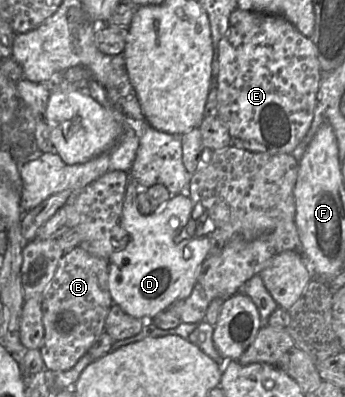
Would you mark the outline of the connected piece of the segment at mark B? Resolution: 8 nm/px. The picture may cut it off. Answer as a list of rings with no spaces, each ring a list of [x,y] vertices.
[[[77,246],[60,259],[57,270],[40,301],[44,336],[40,353],[48,370],[65,371],[72,368],[104,331],[104,324],[112,298],[108,288],[107,260],[91,255]]]

